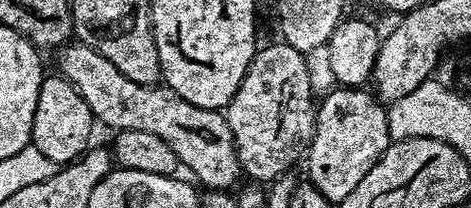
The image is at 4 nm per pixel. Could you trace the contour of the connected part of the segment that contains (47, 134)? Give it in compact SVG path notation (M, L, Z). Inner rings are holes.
M57 73L47 74L42 80L36 101L31 144L40 149L44 157L52 157L54 163L65 165L74 162L91 146L90 134L94 127L96 128L96 120L88 109L88 101L80 97L80 93L64 76Z

